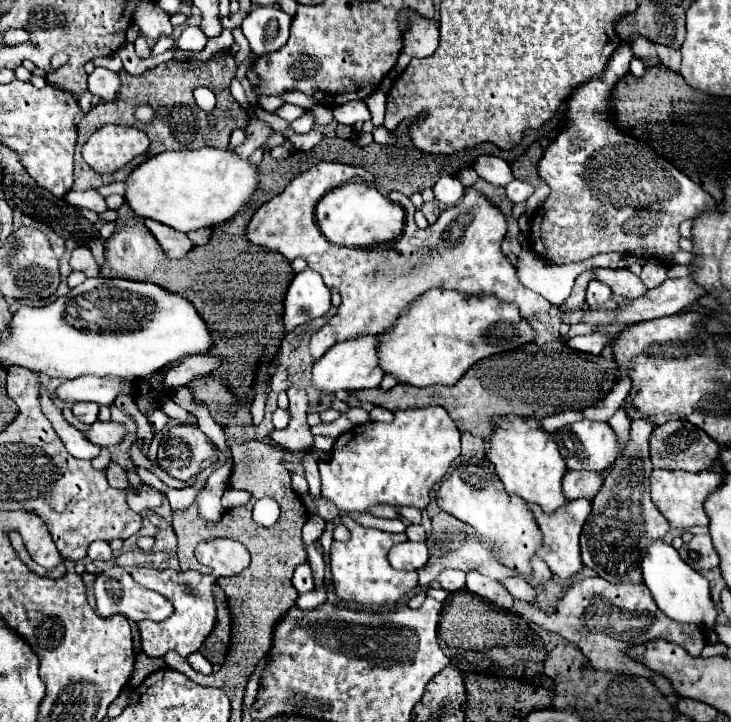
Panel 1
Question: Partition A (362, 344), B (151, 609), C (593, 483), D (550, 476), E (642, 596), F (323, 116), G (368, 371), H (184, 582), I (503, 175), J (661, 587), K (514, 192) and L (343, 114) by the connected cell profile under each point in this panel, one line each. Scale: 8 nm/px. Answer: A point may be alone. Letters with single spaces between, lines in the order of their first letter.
A G
B
C
D
E
F
H
I
J
K
L

